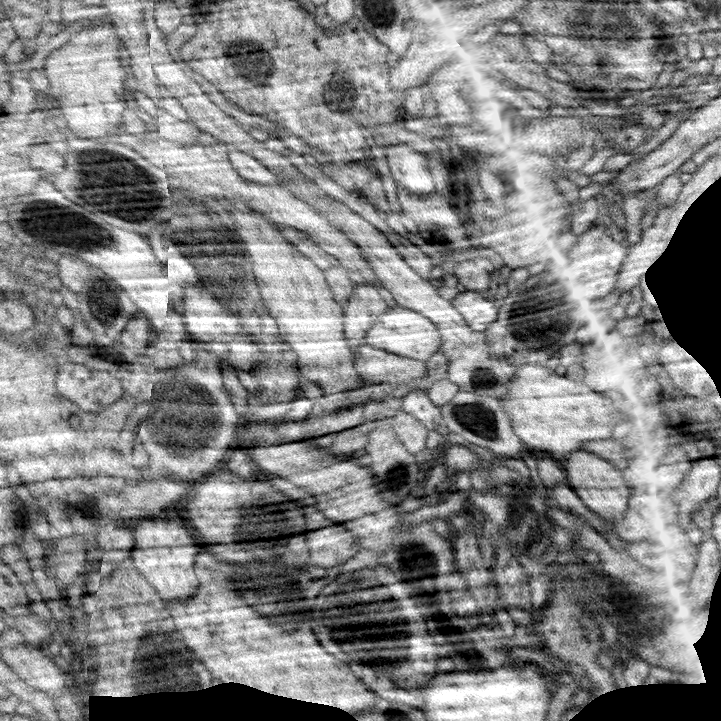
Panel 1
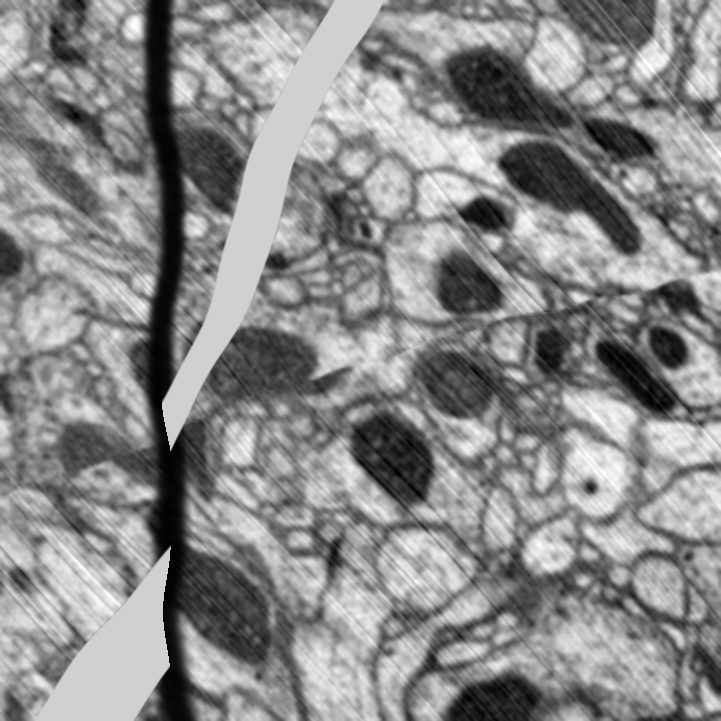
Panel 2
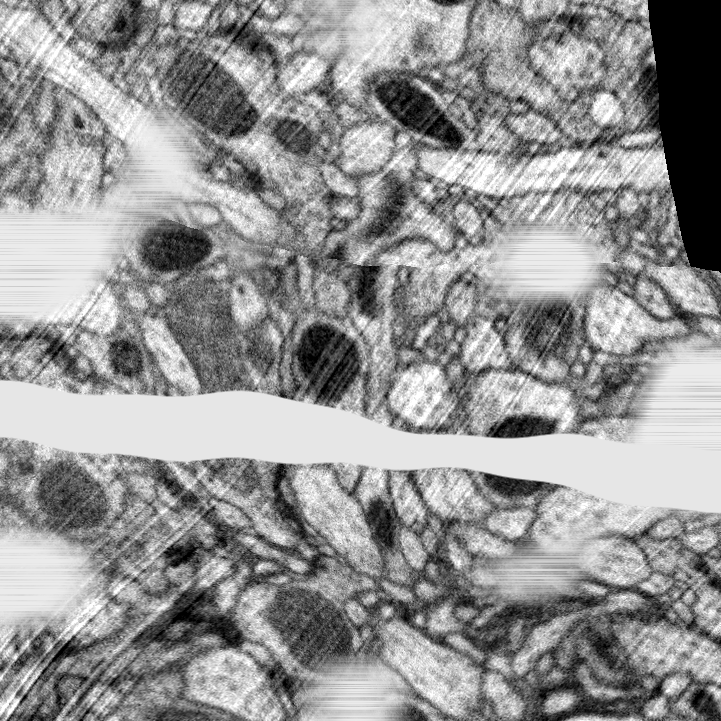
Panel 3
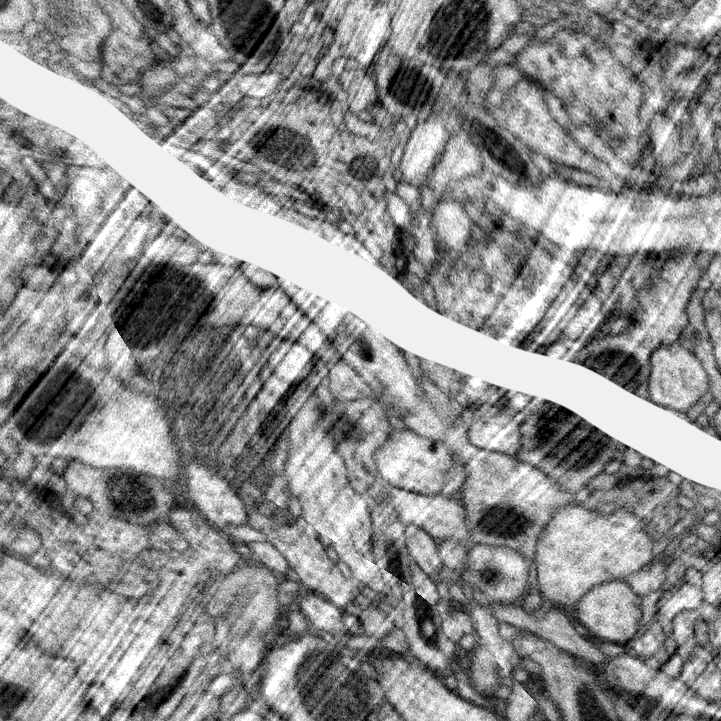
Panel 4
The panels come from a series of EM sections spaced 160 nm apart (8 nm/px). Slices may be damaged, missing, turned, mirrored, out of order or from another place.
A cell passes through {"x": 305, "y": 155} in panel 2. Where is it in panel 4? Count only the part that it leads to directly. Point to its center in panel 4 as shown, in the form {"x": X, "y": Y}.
{"x": 363, "y": 93}

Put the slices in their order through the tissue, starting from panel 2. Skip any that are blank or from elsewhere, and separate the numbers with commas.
2, 3, 4, 1

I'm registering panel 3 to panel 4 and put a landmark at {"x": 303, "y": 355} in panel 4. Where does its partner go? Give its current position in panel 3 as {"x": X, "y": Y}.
{"x": 287, "y": 285}

